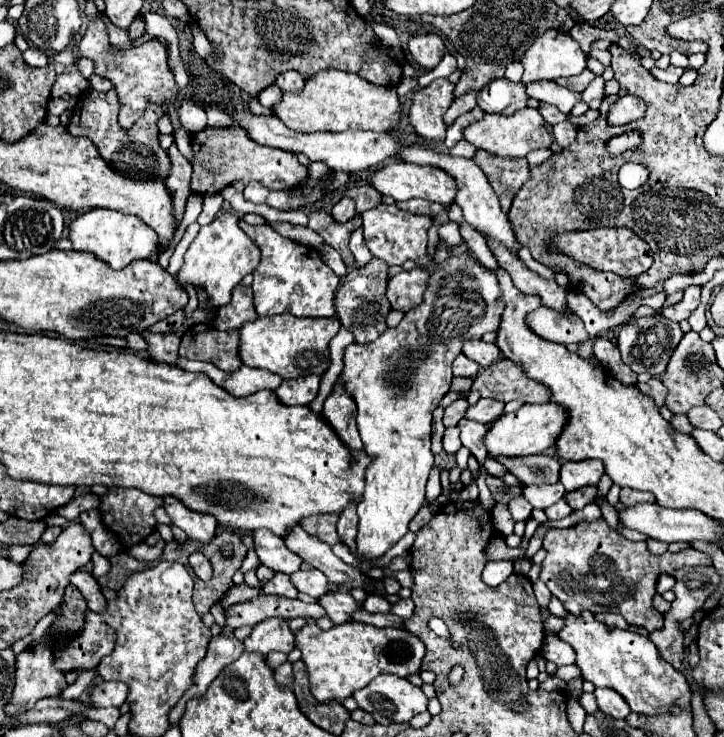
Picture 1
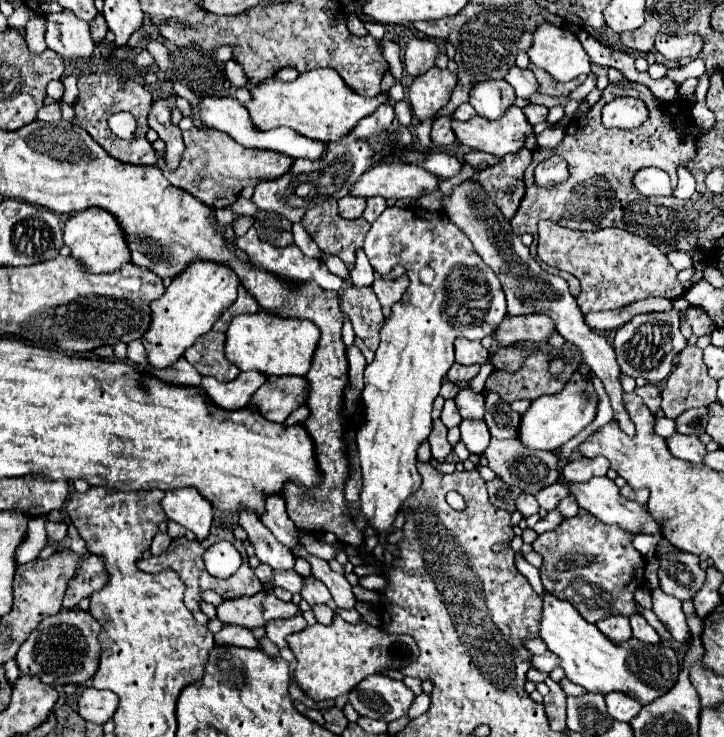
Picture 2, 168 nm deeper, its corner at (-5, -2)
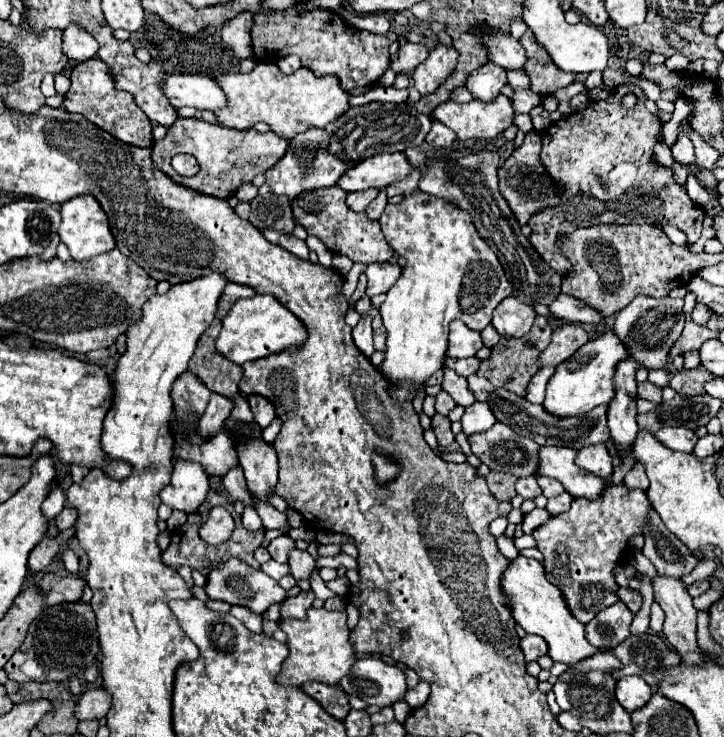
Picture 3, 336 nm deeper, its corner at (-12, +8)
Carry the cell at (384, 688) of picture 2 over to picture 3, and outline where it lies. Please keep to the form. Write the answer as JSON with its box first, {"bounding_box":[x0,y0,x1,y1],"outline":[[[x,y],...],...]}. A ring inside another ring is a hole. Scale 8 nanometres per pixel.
{"bounding_box":[340,656,408,708],"outline":[[[374,656],[358,660],[350,674],[340,680],[340,686],[346,694],[358,696],[366,704],[376,704],[380,708],[402,702],[408,692],[404,670]]]}

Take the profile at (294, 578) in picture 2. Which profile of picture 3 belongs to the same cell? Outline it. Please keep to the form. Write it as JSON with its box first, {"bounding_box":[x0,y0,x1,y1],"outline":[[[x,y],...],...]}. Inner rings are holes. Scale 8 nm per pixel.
{"bounding_box":[260,560,290,580],"outline":[[[274,560],[262,564],[260,568],[262,568],[262,572],[266,572],[274,580],[282,580],[284,576],[290,574],[290,566],[288,564],[280,564],[280,562],[274,562]]]}

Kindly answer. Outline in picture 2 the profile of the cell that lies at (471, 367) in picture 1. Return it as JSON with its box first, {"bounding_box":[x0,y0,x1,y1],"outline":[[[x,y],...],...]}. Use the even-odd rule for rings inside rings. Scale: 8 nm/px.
{"bounding_box":[447,364,481,380],"outline":[[[453,364],[453,366],[449,368],[449,374],[447,374],[447,378],[449,378],[449,380],[473,380],[473,378],[477,376],[479,368],[481,368],[479,364],[471,364],[471,366]]]}

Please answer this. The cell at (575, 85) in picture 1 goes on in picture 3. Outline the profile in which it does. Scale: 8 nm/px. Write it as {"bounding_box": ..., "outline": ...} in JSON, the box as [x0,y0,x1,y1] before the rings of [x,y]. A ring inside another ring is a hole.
{"bounding_box":[520,30,576,96],"outline":[[[528,30],[522,36],[520,42],[522,42],[522,46],[526,50],[526,56],[528,56],[528,62],[526,62],[524,72],[530,76],[532,90],[536,94],[540,94],[540,96],[554,94],[556,90],[566,88],[566,86],[570,86],[576,80],[576,74],[562,72],[562,70],[558,70],[554,66],[554,62],[548,58],[546,50],[536,44],[532,30]]]}

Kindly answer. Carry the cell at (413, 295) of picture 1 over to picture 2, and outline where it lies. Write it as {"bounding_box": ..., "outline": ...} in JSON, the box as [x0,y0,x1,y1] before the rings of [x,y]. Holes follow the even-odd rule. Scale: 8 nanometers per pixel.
{"bounding_box":[373,276,409,308],"outline":[[[399,276],[395,280],[375,280],[373,292],[377,294],[377,298],[383,306],[391,308],[399,300],[399,296],[405,292],[405,288],[409,286],[407,282],[409,282],[407,276]]]}

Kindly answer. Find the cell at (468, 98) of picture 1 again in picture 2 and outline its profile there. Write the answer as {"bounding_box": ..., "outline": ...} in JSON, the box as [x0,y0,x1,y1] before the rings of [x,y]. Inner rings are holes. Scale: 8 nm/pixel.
{"bounding_box":[431,118,455,146],"outline":[[[441,118],[441,120],[433,120],[433,128],[431,128],[431,142],[437,146],[449,146],[455,142],[453,130],[449,128],[451,118]]]}

